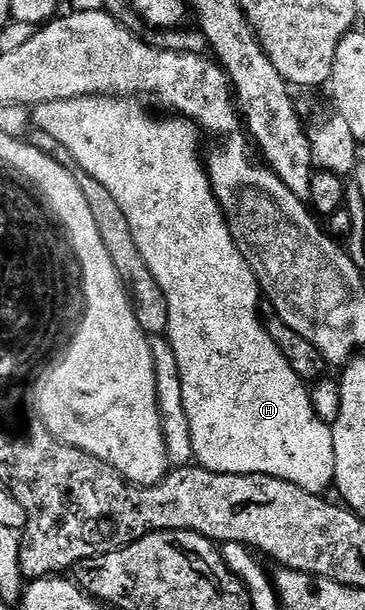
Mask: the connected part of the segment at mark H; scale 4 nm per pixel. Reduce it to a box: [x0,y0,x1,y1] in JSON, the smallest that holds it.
[31,95,334,494]

